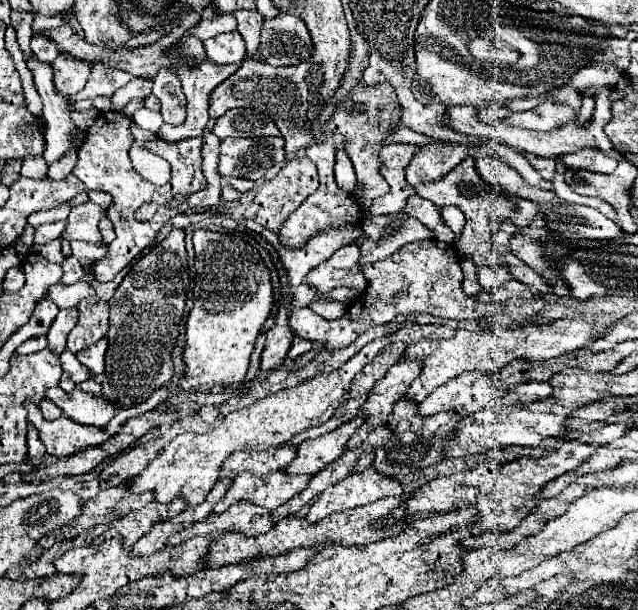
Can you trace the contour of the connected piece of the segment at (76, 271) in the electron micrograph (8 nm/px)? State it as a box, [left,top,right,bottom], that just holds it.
[61,255,85,285]

